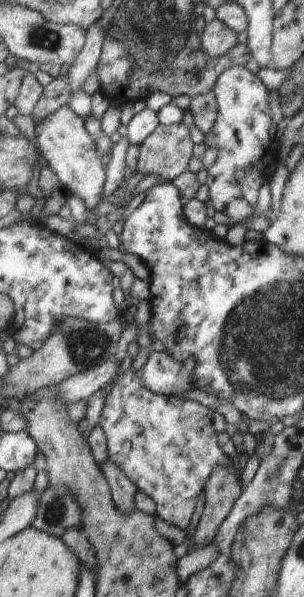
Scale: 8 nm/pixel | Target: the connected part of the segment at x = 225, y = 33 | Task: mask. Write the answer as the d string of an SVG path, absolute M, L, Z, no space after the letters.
M214 18L211 22L205 24L204 33L199 39L200 46L209 56L223 56L238 43L237 35L237 32L232 28Z

